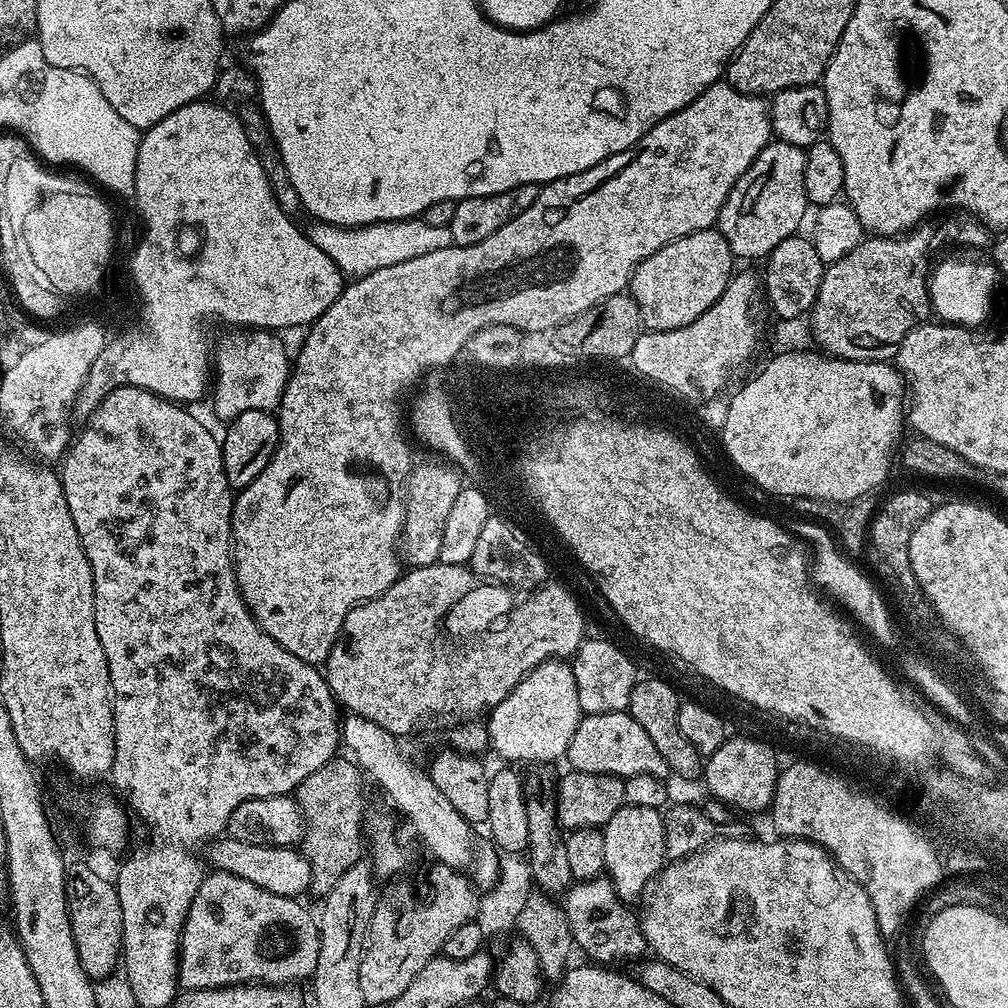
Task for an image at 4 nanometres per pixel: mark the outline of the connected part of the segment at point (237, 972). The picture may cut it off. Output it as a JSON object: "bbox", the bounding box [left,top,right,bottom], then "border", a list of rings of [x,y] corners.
{"bbox":[180,870,320,990],"border":[[[212,870],[205,875],[202,886],[198,886],[198,894],[194,894],[194,902],[190,902],[190,910],[186,914],[186,922],[180,931],[180,988],[184,990],[206,990],[207,988],[233,988],[236,984],[278,984],[292,986],[296,980],[307,981],[316,969],[318,950],[320,949],[320,925],[317,917],[312,916],[300,905],[299,899],[290,896],[270,894],[270,890],[262,890],[262,886],[254,886],[254,882],[246,882],[246,878],[238,878],[238,874]]]}

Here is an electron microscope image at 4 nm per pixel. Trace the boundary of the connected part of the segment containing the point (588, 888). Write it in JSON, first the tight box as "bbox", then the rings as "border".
{"bbox":[562,875,649,966],"border":[[[607,875],[573,883],[563,895],[562,907],[569,920],[573,945],[592,959],[589,961],[600,966],[622,966],[618,964],[624,964],[627,960],[639,961],[649,951],[637,913],[632,913],[628,909],[631,907],[620,899]]]}

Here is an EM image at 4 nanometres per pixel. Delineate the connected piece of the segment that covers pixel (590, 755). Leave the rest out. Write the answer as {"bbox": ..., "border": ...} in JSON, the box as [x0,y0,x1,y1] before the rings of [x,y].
{"bbox":[566,710,670,778],"border":[[[627,710],[581,715],[578,726],[574,730],[574,738],[570,738],[570,746],[566,753],[567,760],[567,767],[571,771],[586,774],[606,774],[621,778],[634,774],[650,774],[664,778],[670,772],[666,758],[658,754],[658,746],[650,742],[650,734],[646,734],[646,730],[638,726],[638,722]]]}

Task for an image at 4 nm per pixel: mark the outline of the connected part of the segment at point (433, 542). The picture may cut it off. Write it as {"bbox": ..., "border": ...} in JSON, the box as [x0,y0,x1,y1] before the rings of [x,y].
{"bbox":[402,463,462,568],"border":[[[417,463],[408,476],[404,505],[402,556],[414,568],[430,566],[439,561],[442,534],[446,531],[446,518],[449,517],[450,510],[454,507],[454,502],[458,499],[462,487],[461,473],[451,463],[439,463]]]}

